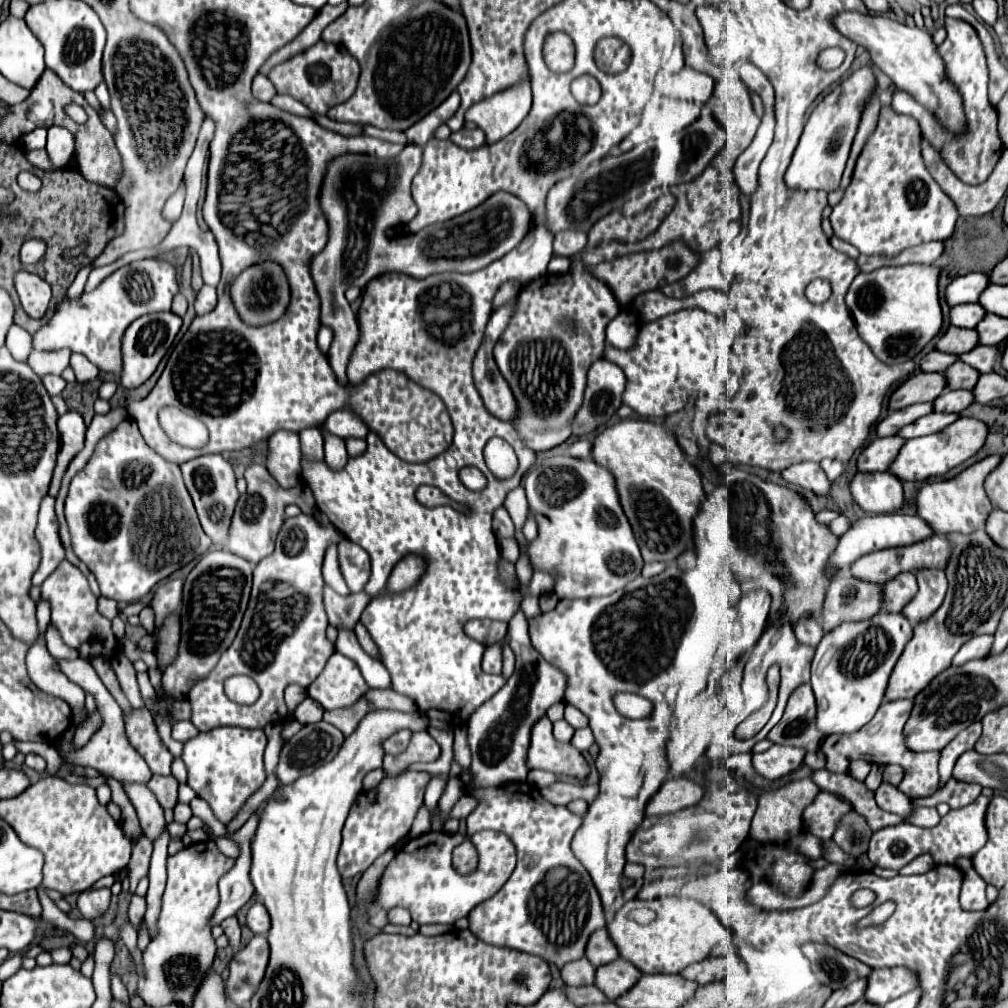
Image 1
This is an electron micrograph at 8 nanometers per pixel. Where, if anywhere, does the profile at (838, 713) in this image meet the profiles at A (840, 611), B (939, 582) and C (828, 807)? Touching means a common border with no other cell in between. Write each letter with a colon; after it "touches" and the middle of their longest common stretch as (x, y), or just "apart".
A: touches (854, 620)
B: touches (907, 618)
C: apart

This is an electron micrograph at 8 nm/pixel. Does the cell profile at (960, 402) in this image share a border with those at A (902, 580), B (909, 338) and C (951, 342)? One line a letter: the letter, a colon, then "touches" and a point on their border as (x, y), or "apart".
A: apart
B: apart
C: apart

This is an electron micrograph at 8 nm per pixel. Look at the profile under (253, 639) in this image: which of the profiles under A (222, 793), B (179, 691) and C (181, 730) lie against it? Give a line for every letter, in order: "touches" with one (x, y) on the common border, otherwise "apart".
A: touches (231, 725)
B: touches (222, 652)
C: touches (194, 725)

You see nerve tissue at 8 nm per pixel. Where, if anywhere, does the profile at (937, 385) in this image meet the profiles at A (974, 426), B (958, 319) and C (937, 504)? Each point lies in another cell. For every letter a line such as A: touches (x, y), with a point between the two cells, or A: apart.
A: apart
B: apart
C: apart

